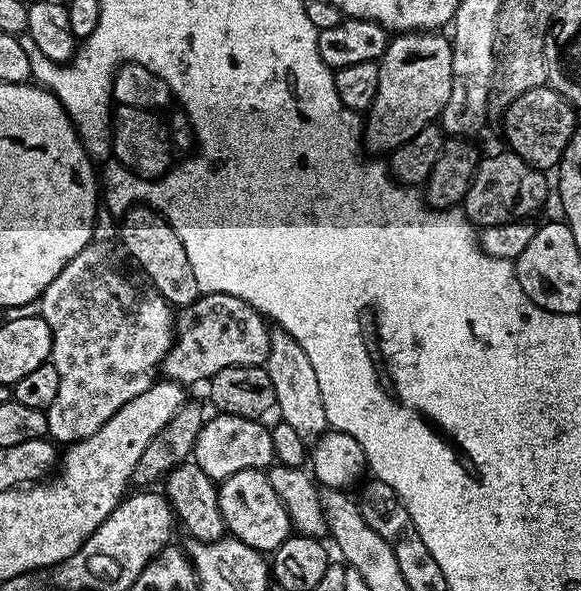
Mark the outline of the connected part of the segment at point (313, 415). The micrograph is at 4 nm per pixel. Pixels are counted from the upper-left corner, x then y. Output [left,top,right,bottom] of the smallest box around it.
[264,330,327,442]

